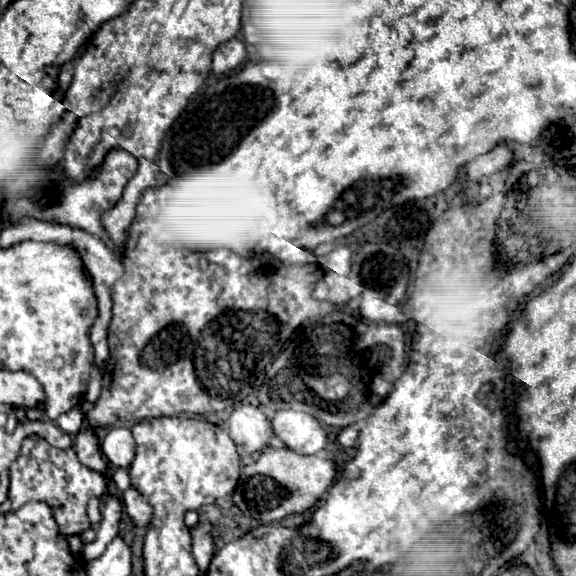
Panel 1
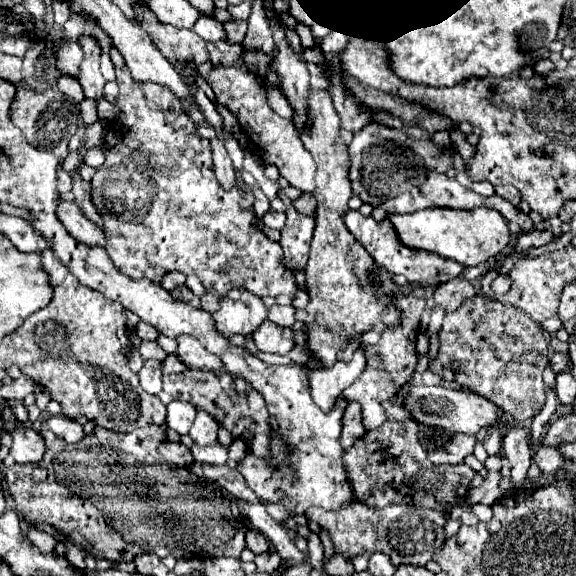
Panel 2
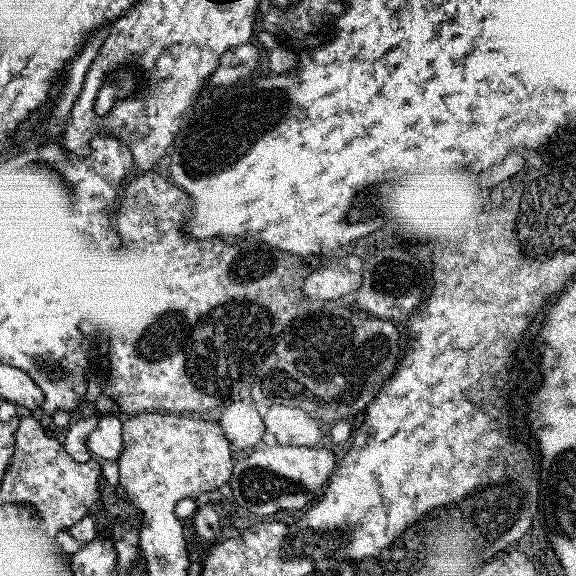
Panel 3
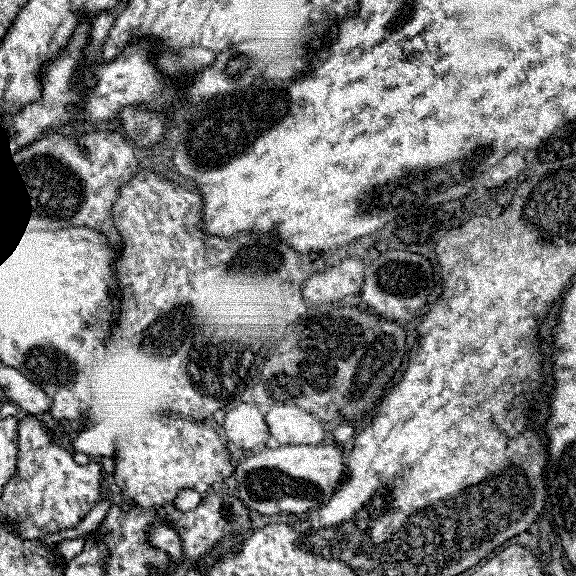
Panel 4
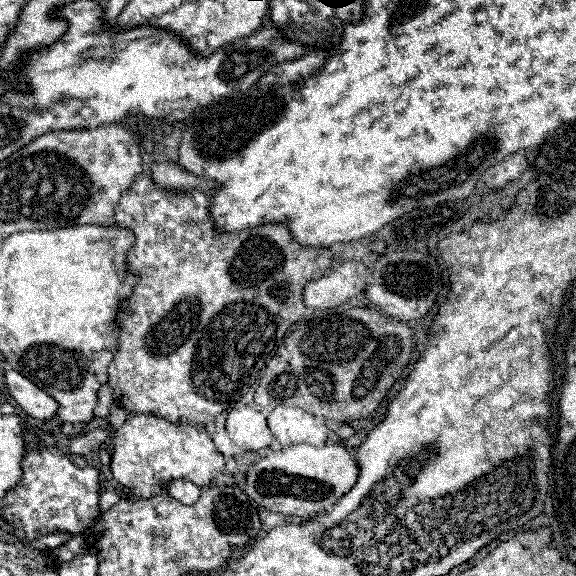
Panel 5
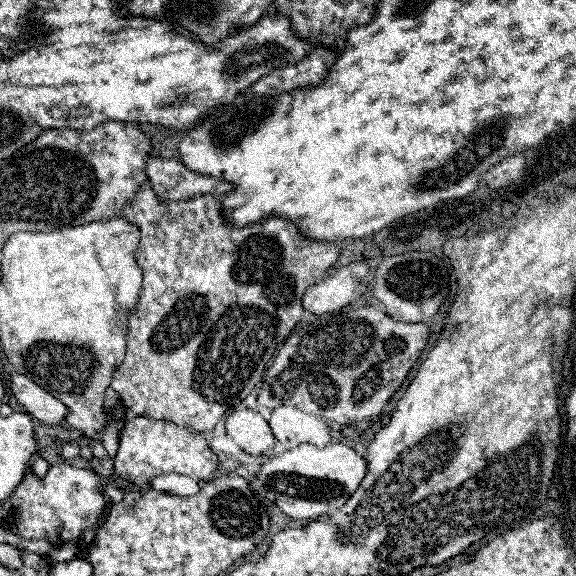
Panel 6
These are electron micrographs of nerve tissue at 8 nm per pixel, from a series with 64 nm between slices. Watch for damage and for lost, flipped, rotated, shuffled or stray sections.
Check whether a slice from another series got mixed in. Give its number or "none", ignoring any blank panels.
2

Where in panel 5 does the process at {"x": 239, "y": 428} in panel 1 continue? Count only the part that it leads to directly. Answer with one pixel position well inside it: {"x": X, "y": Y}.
{"x": 250, "y": 430}

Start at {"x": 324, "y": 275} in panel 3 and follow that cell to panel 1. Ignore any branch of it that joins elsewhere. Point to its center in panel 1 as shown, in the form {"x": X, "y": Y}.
{"x": 341, "y": 286}

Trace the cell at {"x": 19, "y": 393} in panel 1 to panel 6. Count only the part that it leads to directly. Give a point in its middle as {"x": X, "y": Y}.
{"x": 41, "y": 404}

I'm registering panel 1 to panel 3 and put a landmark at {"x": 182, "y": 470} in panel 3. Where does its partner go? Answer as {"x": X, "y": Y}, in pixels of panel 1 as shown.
{"x": 192, "y": 476}

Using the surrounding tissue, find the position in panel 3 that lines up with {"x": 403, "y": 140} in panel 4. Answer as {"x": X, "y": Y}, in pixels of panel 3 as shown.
{"x": 403, "y": 140}

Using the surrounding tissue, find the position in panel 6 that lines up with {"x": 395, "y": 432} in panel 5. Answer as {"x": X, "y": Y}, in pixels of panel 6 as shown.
{"x": 395, "y": 432}

